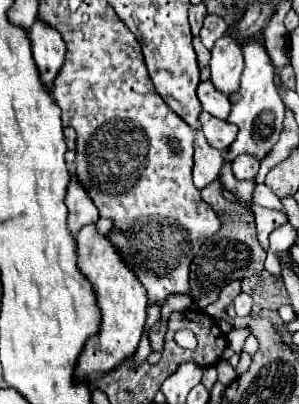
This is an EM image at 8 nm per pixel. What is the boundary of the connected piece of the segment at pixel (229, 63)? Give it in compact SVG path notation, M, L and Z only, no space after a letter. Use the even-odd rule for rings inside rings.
M224 34L212 48L212 60L210 60L210 70L212 70L212 84L224 92L232 94L236 86L240 84L240 74L244 70L244 60L242 60L242 46L228 34Z

